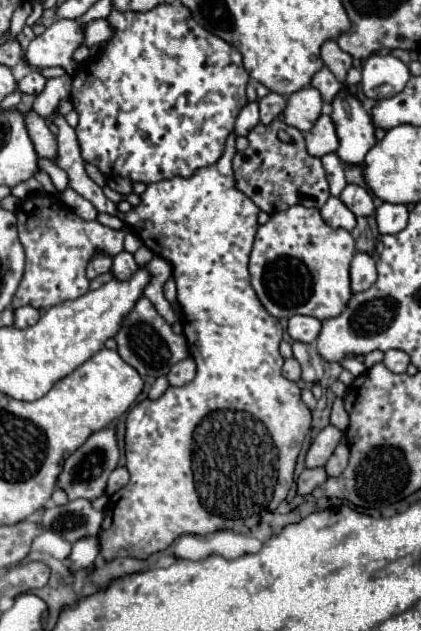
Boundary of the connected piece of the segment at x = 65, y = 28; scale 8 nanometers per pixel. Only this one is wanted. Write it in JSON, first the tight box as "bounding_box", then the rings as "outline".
{"bounding_box":[25,19,85,75],"outline":[[[57,19],[45,29],[43,35],[35,37],[25,51],[25,61],[31,69],[63,67],[67,75],[75,75],[77,63],[73,59],[75,49],[85,43],[83,25],[75,19]]]}

